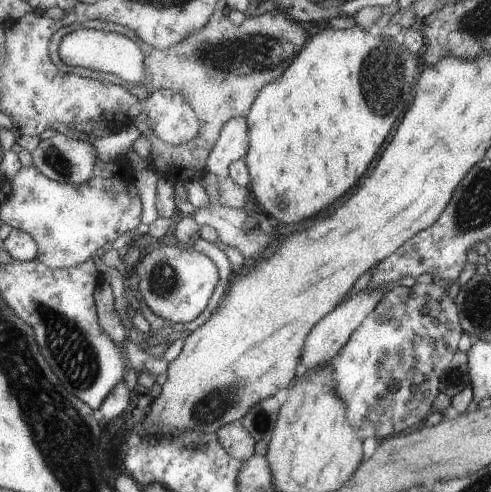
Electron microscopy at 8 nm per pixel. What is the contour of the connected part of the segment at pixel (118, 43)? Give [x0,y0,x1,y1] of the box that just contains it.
[60,29,147,85]

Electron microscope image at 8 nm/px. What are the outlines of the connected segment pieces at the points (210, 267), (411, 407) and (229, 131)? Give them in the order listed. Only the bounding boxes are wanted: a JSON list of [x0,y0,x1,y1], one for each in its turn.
[[133,240,221,324],[332,276,465,442],[207,117,250,180]]

